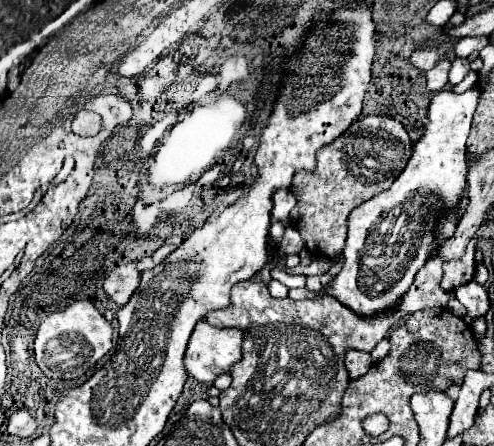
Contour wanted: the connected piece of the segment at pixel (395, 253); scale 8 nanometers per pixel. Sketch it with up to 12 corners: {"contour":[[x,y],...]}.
{"contour":[[438,91],[388,191],[348,217],[328,295],[392,309],[466,195],[478,91]]}

